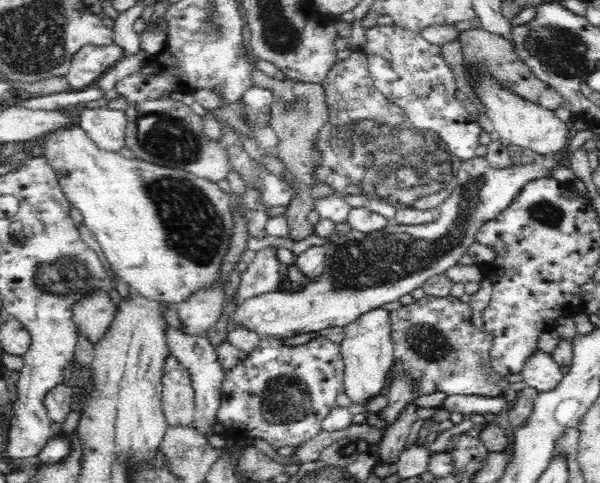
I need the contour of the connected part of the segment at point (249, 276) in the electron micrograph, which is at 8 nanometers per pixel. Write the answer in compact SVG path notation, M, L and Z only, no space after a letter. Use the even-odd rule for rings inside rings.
M268 246L256 252L253 261L242 271L235 299L249 299L273 292L279 283L279 265L275 255L277 247Z

